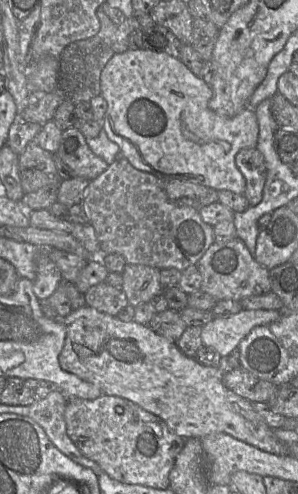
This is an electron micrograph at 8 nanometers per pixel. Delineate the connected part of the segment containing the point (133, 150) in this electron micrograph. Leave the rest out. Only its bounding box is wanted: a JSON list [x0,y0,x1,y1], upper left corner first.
[100,49,259,193]

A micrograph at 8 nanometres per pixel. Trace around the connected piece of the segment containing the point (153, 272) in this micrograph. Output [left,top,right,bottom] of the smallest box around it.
[122,264,163,305]

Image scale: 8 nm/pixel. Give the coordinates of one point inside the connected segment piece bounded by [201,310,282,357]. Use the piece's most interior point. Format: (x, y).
(224, 335)

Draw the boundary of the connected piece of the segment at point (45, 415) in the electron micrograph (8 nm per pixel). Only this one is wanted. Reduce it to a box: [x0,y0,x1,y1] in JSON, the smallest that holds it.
[28,390,104,476]

